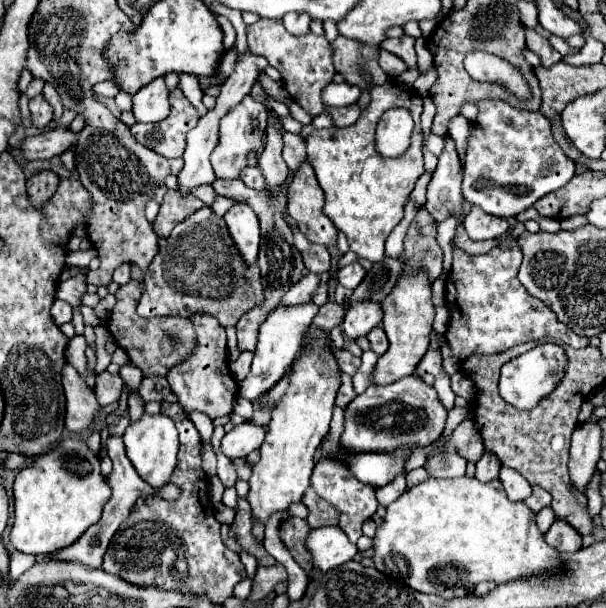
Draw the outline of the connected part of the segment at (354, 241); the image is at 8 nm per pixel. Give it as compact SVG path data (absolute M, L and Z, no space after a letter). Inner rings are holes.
M392 81L370 91L372 101L362 111L360 119L350 127L318 129L306 139L308 161L312 163L318 183L326 195L324 213L332 219L336 229L348 237L350 251L372 263L384 259L384 243L390 231L400 223L408 193L416 179L424 173L422 161L422 97L414 91L400 91ZM392 107L406 107L414 117L414 131L408 151L396 159L384 159L374 149L374 131L384 111Z

